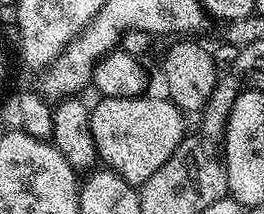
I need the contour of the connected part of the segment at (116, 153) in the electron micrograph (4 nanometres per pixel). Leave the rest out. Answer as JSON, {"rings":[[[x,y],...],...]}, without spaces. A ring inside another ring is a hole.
{"rings":[[[168,97],[102,98],[92,103],[89,119],[98,159],[132,186],[140,186],[159,169],[187,137],[186,115]]]}

